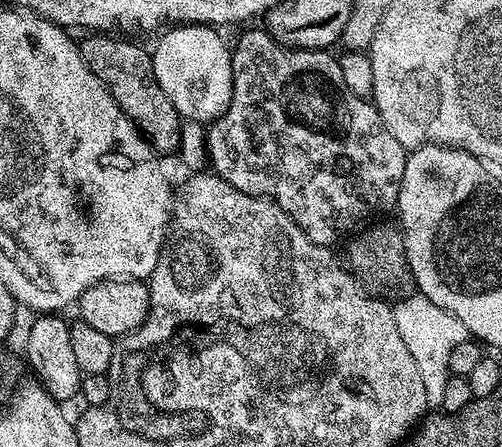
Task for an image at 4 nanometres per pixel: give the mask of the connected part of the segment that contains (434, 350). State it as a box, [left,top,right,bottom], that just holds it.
[392,294,470,409]

